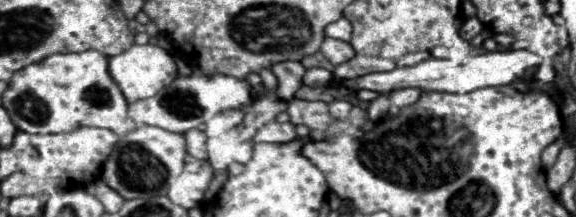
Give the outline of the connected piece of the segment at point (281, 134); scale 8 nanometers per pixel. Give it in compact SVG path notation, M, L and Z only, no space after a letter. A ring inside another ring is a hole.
M269 122L265 124L253 138L253 142L271 142L271 144L285 144L285 142L291 142L295 140L297 134L295 134L295 126L291 122L287 124L279 124L279 122Z

